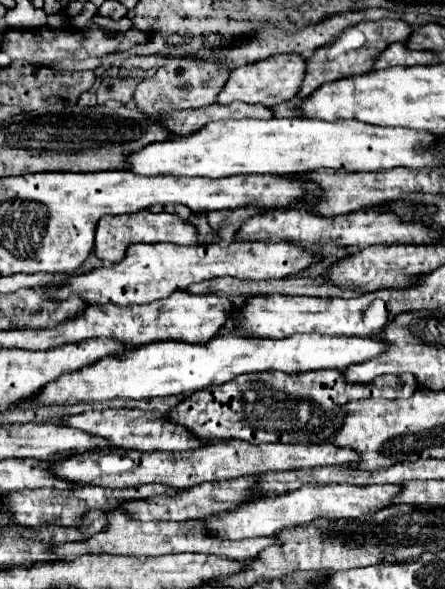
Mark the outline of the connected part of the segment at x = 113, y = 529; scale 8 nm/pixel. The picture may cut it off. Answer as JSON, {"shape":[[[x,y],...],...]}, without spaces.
{"shape":[[[115,509],[107,513],[107,529],[87,541],[71,543],[71,545],[59,545],[55,549],[55,555],[63,561],[73,561],[75,557],[83,553],[111,553],[111,555],[169,555],[169,553],[203,553],[218,555],[237,561],[251,561],[259,557],[259,553],[269,545],[281,545],[275,537],[253,537],[253,539],[221,539],[207,535],[207,529],[203,523],[197,521],[185,521],[185,523],[165,523],[165,521],[133,521],[123,511]]]}

